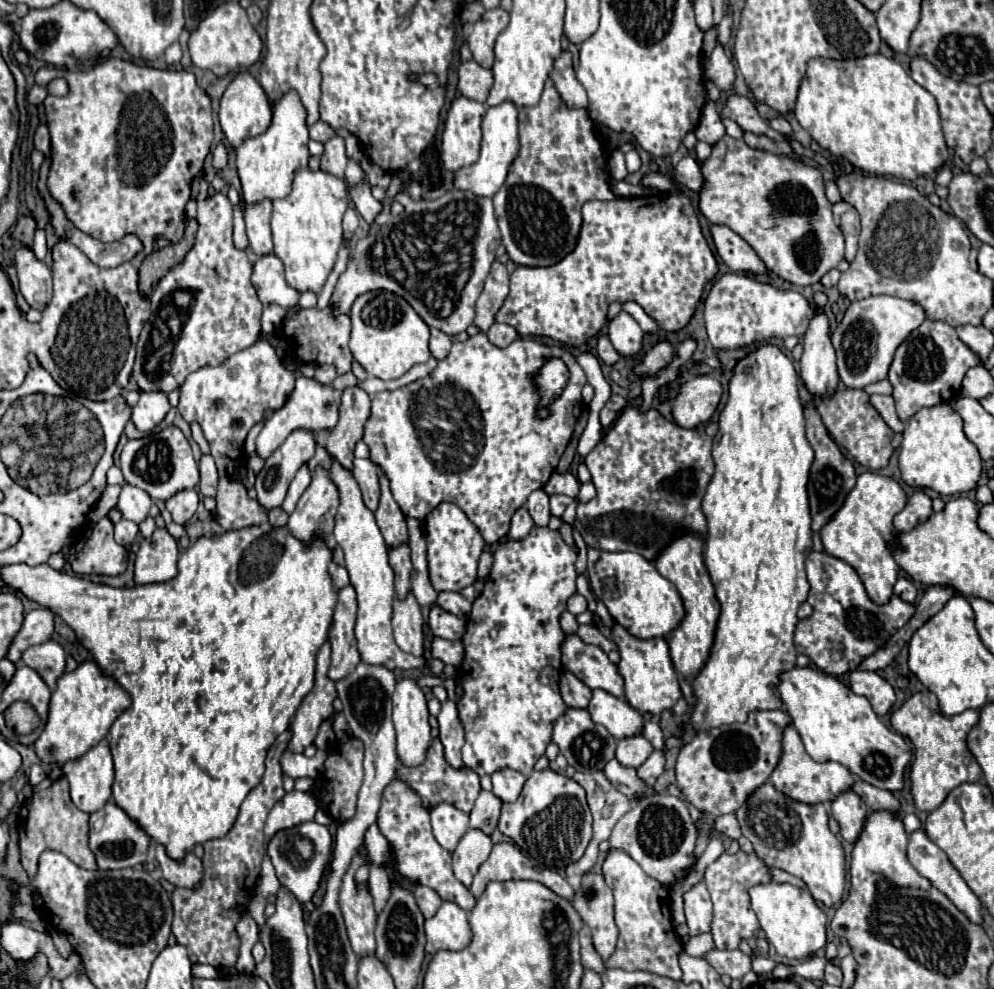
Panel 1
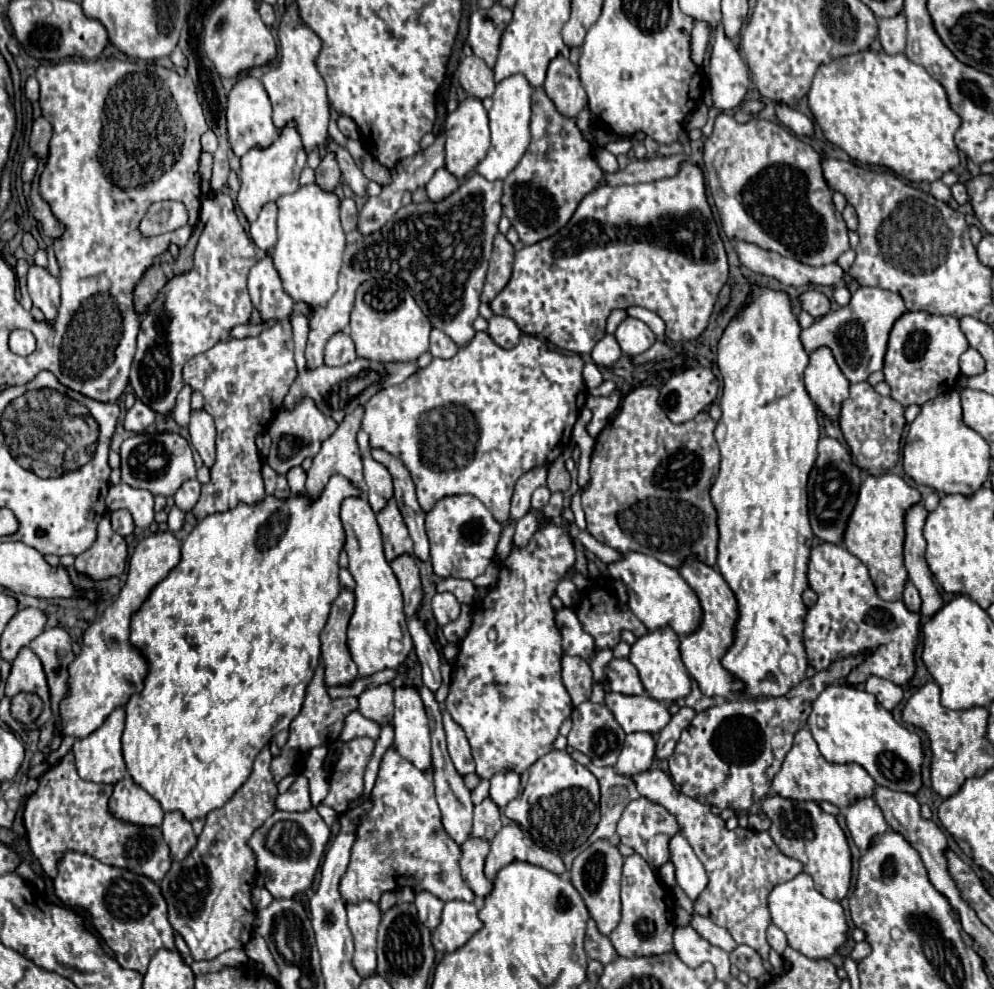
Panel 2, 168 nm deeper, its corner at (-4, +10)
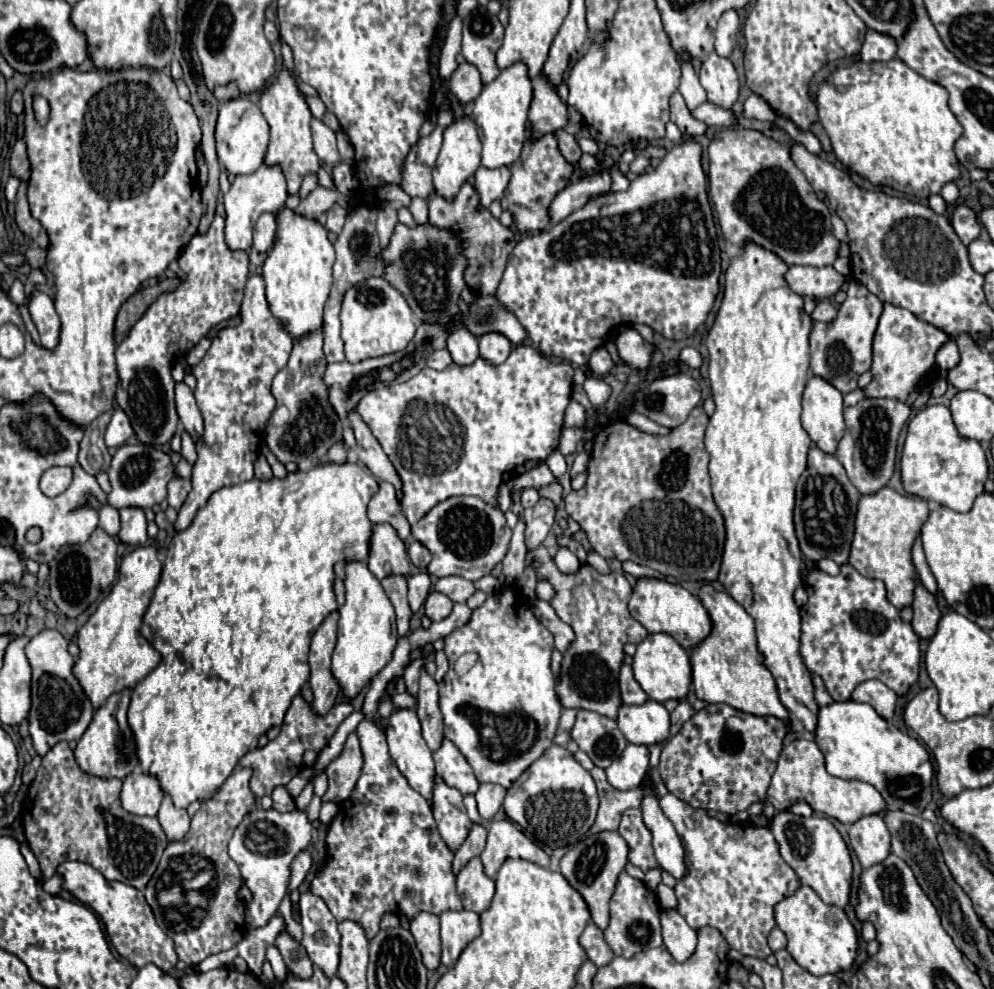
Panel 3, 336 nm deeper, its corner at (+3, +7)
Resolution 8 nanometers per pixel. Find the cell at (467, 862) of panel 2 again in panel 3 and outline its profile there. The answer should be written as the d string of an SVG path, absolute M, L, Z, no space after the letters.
M480 858L470 860L470 864L462 868L456 878L456 886L466 910L480 914L490 906L494 896L494 880L484 874Z

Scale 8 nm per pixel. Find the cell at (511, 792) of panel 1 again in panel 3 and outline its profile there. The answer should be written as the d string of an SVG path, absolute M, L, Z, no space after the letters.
M480 784L476 792L480 816L484 820L492 820L504 802L504 796L506 796L506 790L498 788L498 784Z

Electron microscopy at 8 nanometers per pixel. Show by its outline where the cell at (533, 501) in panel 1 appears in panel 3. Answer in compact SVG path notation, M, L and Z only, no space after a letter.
M526 488L526 490L522 490L522 494L520 494L522 508L534 506L538 500L540 500L540 496L538 496L538 490L536 490L536 488Z

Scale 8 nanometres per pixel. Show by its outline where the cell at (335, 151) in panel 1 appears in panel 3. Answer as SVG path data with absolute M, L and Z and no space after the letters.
M318 186L314 192L308 194L306 200L300 202L300 206L294 210L296 214L304 216L304 218L320 218L332 204L336 202L336 190L328 190L328 188L322 188Z

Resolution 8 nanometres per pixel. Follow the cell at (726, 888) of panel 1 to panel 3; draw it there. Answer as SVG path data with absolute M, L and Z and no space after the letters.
M666 794L660 798L662 812L672 820L682 846L684 846L684 864L686 864L686 876L676 882L674 892L678 898L678 912L684 916L690 928L700 930L702 926L712 926L722 932L722 936L728 940L728 944L738 950L744 956L754 958L768 958L772 950L768 948L768 934L776 926L774 920L774 906L792 896L800 886L800 878L796 872L782 860L778 852L778 842L774 840L768 826L754 826L752 822L744 824L730 824L720 822L712 816L708 816L702 808L692 808L684 800L676 798L674 794Z

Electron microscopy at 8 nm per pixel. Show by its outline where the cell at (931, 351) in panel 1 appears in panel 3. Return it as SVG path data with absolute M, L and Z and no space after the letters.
M884 304L876 334L874 334L874 358L872 358L872 382L862 388L866 398L894 398L900 402L906 402L910 392L924 384L928 378L932 378L936 370L934 356L938 348L950 340L942 330L918 320L912 312Z

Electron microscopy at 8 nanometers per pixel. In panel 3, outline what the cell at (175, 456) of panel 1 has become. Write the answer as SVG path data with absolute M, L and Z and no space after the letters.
M126 444L118 448L112 464L108 468L108 478L112 492L108 494L108 504L116 510L122 508L152 508L166 500L166 484L174 478L174 464L170 456L158 448L146 448L144 444Z

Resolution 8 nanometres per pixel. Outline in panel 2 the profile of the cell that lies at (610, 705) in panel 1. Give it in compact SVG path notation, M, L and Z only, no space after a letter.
M609 691L605 693L605 705L625 733L659 733L671 721L667 707L649 695L623 695Z

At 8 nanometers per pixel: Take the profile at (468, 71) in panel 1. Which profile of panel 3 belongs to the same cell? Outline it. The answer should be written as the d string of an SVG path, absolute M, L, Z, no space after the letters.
M464 62L452 72L448 88L450 88L450 94L454 94L462 104L472 102L482 90L480 72L472 64Z

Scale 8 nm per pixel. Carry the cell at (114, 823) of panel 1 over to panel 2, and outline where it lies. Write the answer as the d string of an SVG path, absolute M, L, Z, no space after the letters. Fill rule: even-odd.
M123 777L109 799L109 813L119 821L129 821L141 827L159 827L163 821L163 809L149 793L145 793L139 785L133 785L131 777ZM115 799L115 809L113 809Z

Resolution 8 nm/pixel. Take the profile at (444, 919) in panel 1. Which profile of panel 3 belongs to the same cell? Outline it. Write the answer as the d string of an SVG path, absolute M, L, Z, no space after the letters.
M448 910L440 916L442 934L442 964L452 968L462 954L462 950L480 934L480 918L476 912L468 910Z

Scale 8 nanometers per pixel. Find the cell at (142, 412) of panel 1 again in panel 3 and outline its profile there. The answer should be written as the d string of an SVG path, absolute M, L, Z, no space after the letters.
M114 408L114 414L112 414L110 424L106 426L106 434L104 434L106 446L122 446L132 436L134 436L134 430L130 428L126 414L120 408Z

